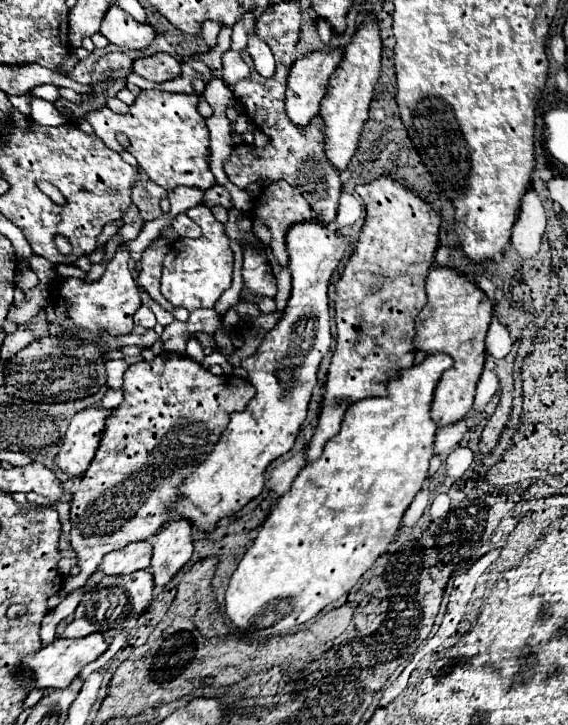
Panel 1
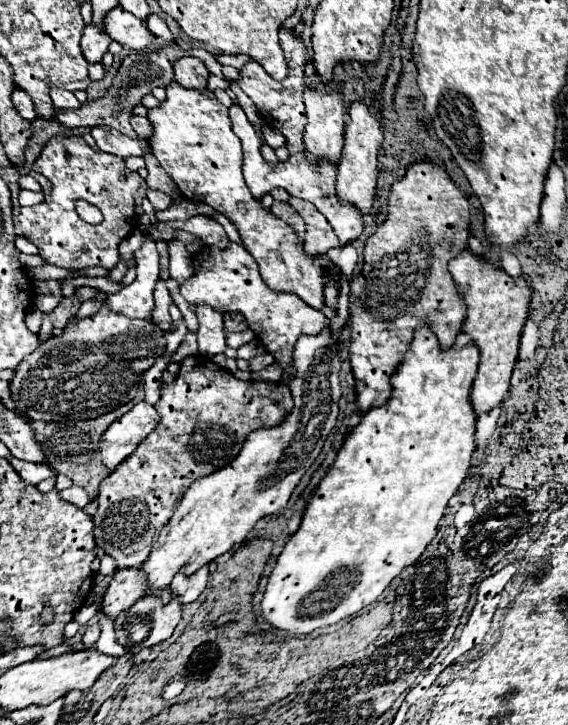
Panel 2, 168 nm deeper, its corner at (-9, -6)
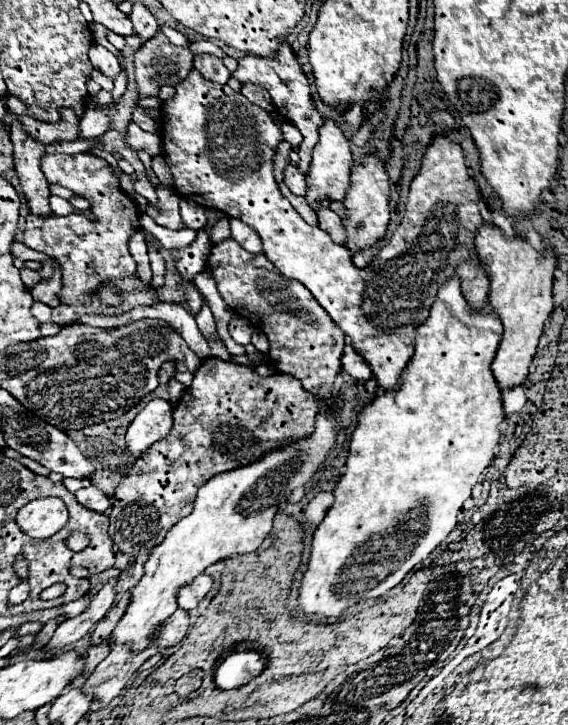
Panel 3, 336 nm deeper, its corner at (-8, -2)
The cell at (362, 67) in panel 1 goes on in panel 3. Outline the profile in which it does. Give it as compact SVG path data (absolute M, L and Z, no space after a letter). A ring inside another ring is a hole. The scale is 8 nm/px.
M375 155L365 157L363 165L353 165L351 187L345 195L343 205L347 209L347 217L343 221L345 231L347 231L345 245L351 251L351 255L377 245L377 241L381 241L385 237L387 225L391 219L391 215L389 215L389 177L387 177L383 163Z

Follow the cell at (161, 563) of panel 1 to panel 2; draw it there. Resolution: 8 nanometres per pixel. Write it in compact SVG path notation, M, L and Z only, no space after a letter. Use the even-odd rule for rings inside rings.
M200 567L194 575L182 575L182 571L178 575L174 575L172 579L172 591L182 599L182 603L190 603L194 601L208 583L208 569Z

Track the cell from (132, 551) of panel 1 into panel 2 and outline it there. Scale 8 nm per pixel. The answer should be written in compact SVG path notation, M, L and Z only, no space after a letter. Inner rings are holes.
M118 569L102 599L102 611L114 619L120 611L128 609L134 599L146 595L146 579L142 579L142 569Z

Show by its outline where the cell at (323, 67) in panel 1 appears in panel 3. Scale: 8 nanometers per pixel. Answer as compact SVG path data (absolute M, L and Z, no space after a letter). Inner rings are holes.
M329 119L323 121L321 129L319 129L319 143L313 149L313 161L311 167L307 171L307 203L313 207L313 211L317 211L317 207L323 203L323 207L327 207L327 203L331 201L343 201L345 193L349 189L349 175L351 175L351 149L349 149L349 141L345 139L343 131Z

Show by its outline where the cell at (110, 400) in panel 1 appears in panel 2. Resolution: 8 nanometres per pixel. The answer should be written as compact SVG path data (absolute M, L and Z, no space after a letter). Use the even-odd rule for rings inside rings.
M160 359L154 363L154 367L150 367L150 371L146 371L144 375L144 401L154 405L154 401L158 401L158 387L160 387L160 379L162 379L162 371L166 369L170 361L168 359Z

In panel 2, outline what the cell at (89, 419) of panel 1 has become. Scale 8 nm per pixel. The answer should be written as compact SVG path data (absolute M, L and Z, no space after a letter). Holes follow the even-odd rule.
M144 401L136 403L128 413L110 423L98 441L98 453L102 455L104 467L114 471L114 467L122 463L122 459L126 459L156 425L158 413Z

